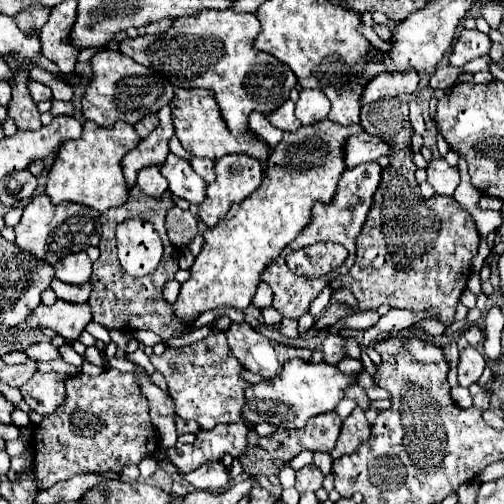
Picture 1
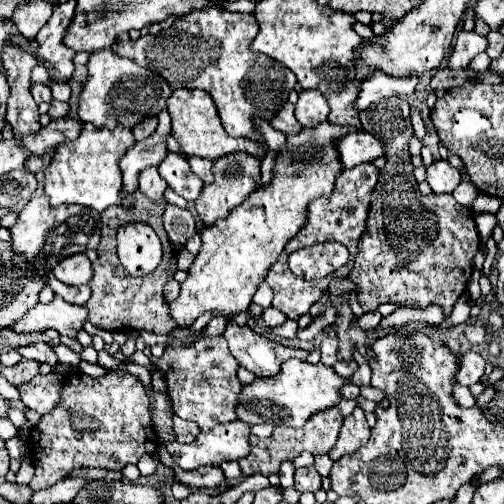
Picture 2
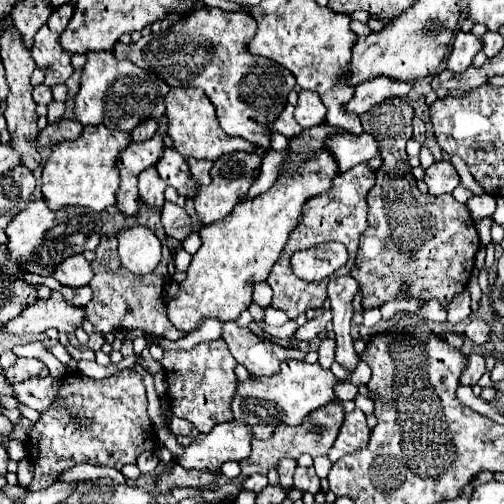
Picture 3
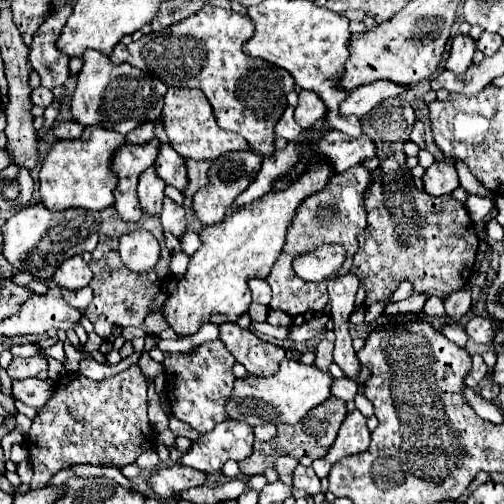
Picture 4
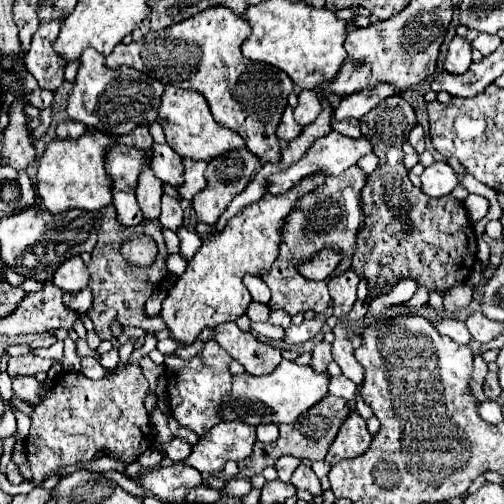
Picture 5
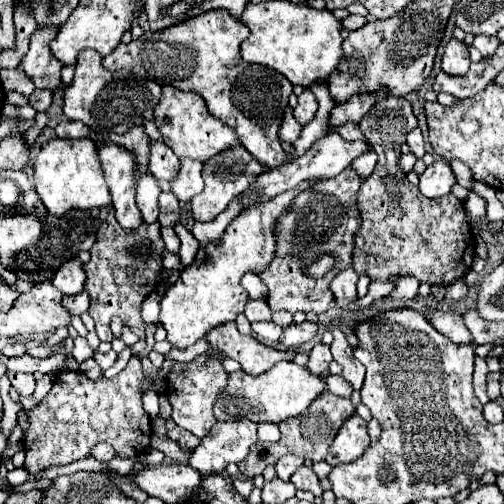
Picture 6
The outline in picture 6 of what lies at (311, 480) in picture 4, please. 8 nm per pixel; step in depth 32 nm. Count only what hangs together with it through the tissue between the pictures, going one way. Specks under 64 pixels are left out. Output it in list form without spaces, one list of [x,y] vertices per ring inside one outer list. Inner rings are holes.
[[[300,466],[300,468],[292,474],[290,482],[292,482],[296,488],[300,488],[300,490],[310,490],[314,496],[322,496],[320,480],[318,480],[318,476],[314,474],[314,470],[308,468],[308,466]]]

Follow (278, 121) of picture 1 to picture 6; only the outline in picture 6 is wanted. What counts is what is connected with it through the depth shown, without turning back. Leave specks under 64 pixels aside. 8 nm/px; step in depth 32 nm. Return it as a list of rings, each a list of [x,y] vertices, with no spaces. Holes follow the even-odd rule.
[[[286,108],[284,120],[282,120],[282,126],[280,126],[280,140],[284,140],[284,142],[296,142],[298,136],[300,136],[300,130],[302,130],[302,126],[294,120],[292,108]]]

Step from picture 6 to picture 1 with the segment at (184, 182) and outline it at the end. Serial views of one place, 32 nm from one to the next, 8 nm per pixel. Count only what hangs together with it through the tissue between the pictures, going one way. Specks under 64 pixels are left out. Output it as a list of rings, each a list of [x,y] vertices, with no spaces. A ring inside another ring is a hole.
[[[190,158],[190,164],[198,176],[204,178],[206,184],[214,180],[214,162],[208,158]]]

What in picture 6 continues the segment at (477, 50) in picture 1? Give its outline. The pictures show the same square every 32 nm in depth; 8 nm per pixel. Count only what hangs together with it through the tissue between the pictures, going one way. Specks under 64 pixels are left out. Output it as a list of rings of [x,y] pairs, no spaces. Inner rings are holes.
[[[450,40],[444,46],[444,56],[442,56],[442,70],[450,76],[464,76],[468,72],[470,66],[470,56],[468,56],[468,48],[458,42],[458,40]]]

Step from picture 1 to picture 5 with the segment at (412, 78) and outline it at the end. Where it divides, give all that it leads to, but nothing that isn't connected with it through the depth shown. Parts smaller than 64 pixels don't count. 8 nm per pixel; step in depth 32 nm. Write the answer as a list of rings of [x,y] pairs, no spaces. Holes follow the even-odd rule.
[[[376,84],[374,88],[364,88],[348,98],[344,98],[338,108],[334,108],[334,118],[336,120],[350,120],[356,118],[360,120],[364,114],[368,114],[380,100],[394,96],[396,90],[390,88],[388,84]]]

